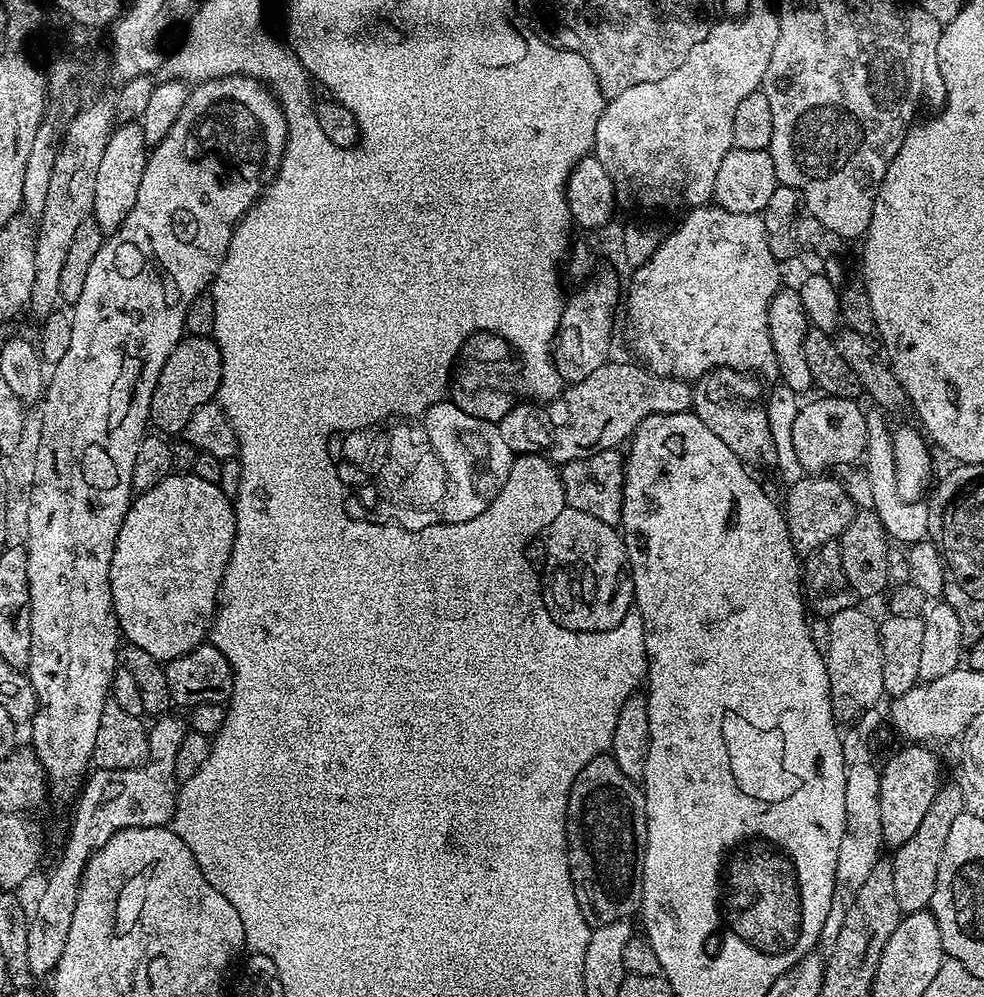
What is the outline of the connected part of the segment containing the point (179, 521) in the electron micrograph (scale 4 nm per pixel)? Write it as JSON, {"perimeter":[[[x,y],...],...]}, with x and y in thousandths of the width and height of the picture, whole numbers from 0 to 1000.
{"perimeter":[[[176,475],[170,477],[157,491],[141,494],[130,509],[128,520],[124,524],[124,532],[120,532],[116,560],[112,568],[112,588],[114,589],[114,606],[118,609],[118,621],[122,624],[125,641],[131,647],[142,649],[154,656],[164,664],[170,664],[197,652],[201,647],[208,645],[209,639],[215,633],[215,623],[220,621],[220,611],[224,601],[224,585],[228,582],[231,572],[238,540],[240,539],[240,511],[238,502],[227,494],[224,485],[209,483],[205,479],[194,475]]]}

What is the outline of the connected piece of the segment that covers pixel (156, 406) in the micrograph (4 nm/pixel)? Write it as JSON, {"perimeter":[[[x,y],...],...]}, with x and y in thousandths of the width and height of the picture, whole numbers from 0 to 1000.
{"perimeter":[[[188,336],[181,347],[173,351],[173,359],[169,359],[169,367],[165,367],[161,387],[157,387],[157,399],[150,412],[153,428],[163,435],[186,434],[189,423],[193,423],[193,415],[197,415],[201,407],[214,405],[220,401],[225,383],[226,355],[220,342],[210,337]]]}

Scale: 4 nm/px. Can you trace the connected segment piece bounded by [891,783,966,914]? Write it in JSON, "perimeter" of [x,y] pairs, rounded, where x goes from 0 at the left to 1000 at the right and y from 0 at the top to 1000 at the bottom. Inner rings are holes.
{"perimeter":[[[960,785],[954,796],[945,804],[945,812],[941,812],[941,820],[937,820],[933,832],[929,832],[929,841],[916,851],[910,852],[905,860],[909,873],[909,901],[913,901],[916,916],[940,914],[947,906],[949,889],[953,885],[953,865],[957,865],[957,853],[961,849],[961,841],[965,837],[965,828],[970,820],[982,812],[980,798],[970,787]]]}

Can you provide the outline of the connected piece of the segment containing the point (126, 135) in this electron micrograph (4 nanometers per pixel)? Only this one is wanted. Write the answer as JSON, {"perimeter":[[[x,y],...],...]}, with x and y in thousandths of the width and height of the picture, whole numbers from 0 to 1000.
{"perimeter":[[[141,123],[115,127],[114,136],[104,150],[104,162],[100,166],[100,179],[96,183],[96,207],[92,220],[108,235],[113,235],[124,227],[124,223],[136,211],[140,199],[140,187],[144,187],[144,175],[150,165],[152,147],[145,138]]]}

